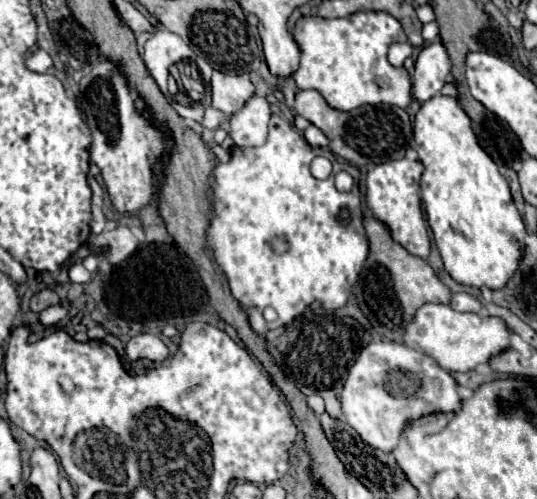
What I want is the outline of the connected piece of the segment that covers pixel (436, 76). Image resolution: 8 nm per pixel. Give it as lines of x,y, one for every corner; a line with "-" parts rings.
436,41
430,45
424,45
420,49
420,55
414,63
416,71
412,75
412,87
414,87
414,97
424,103
432,95
438,95
442,85
450,77
450,57
446,53
446,47

